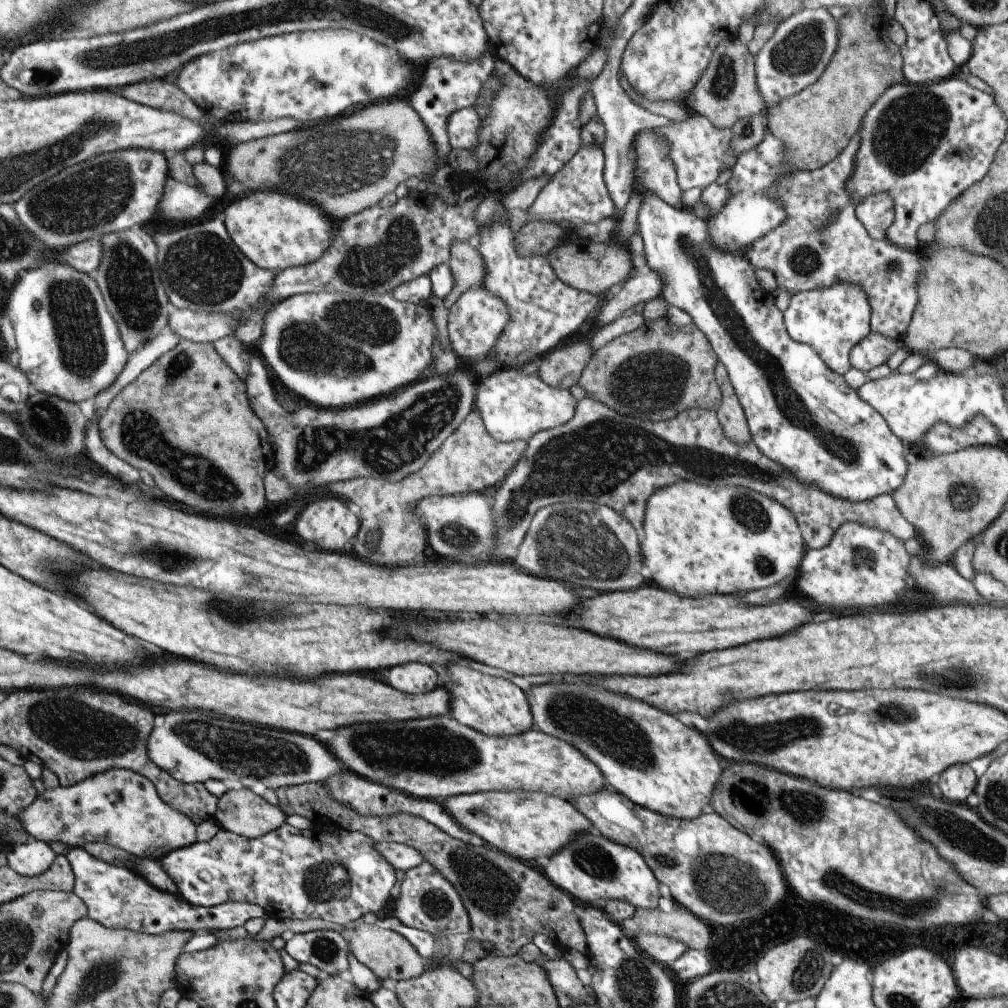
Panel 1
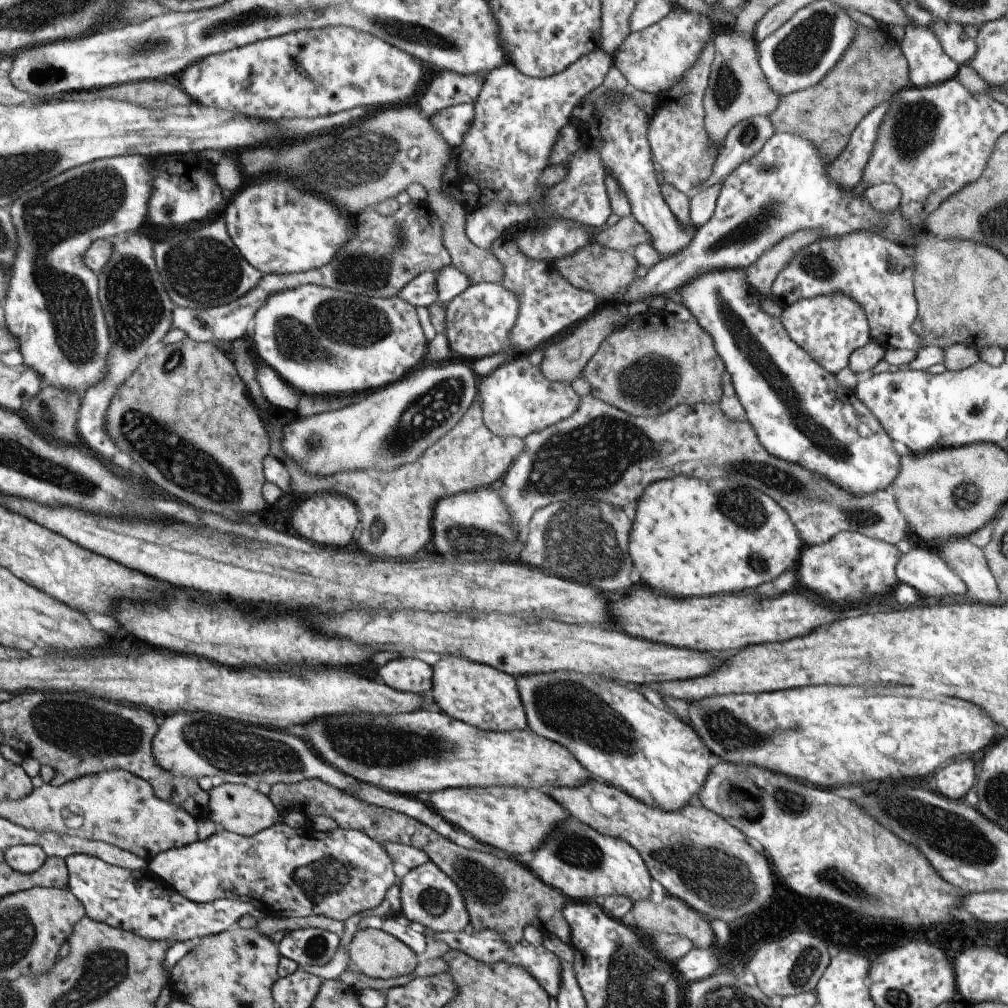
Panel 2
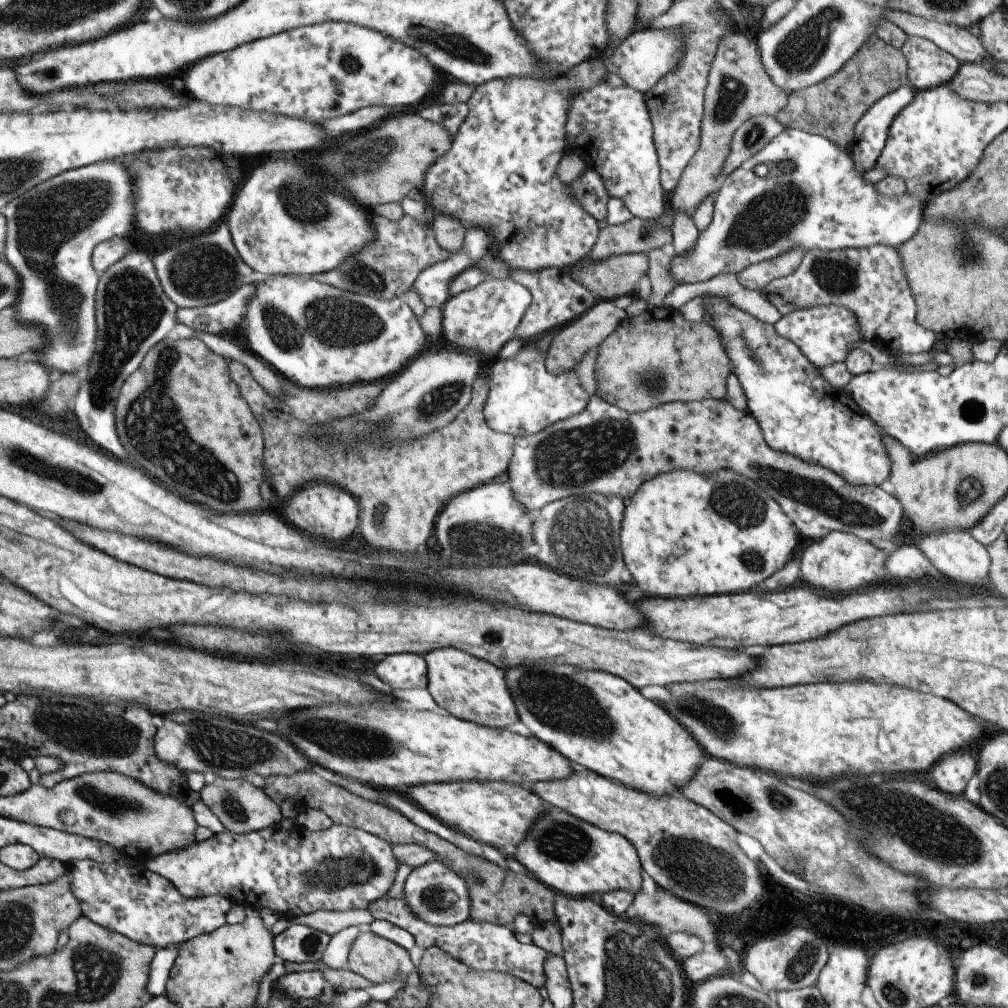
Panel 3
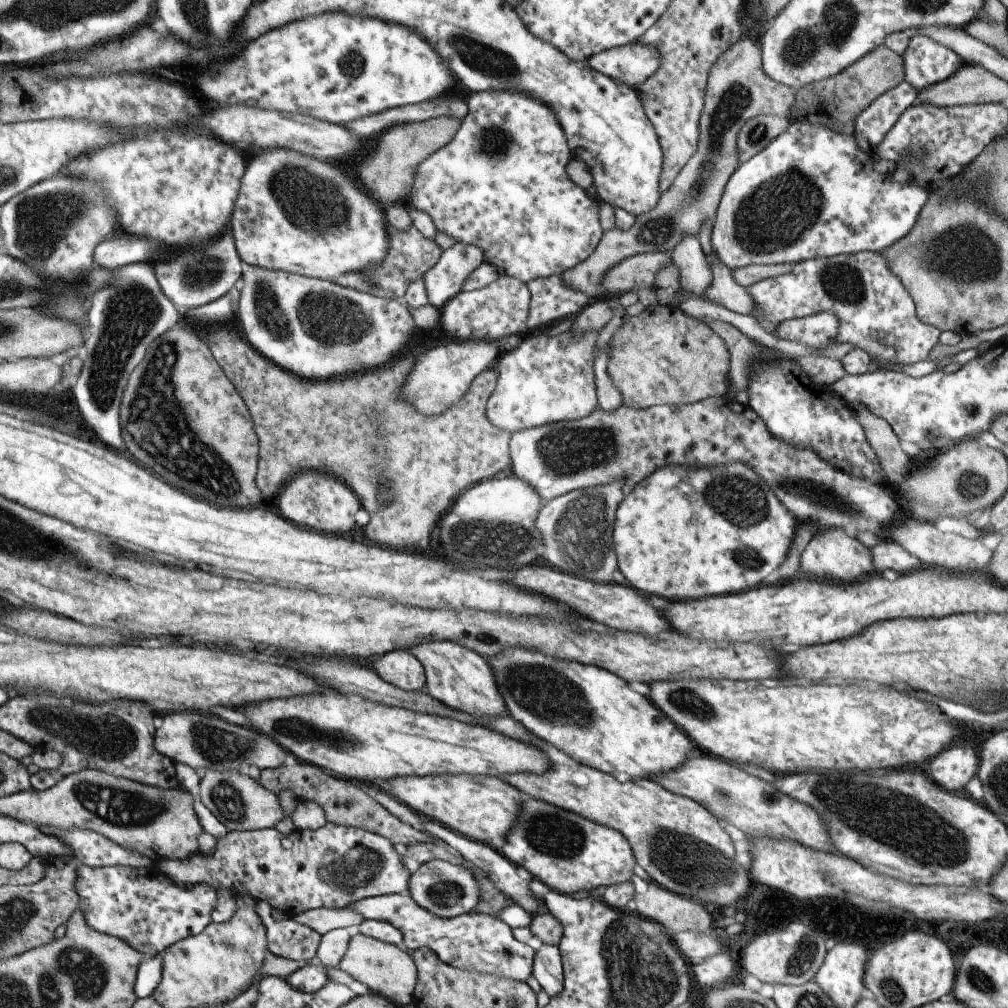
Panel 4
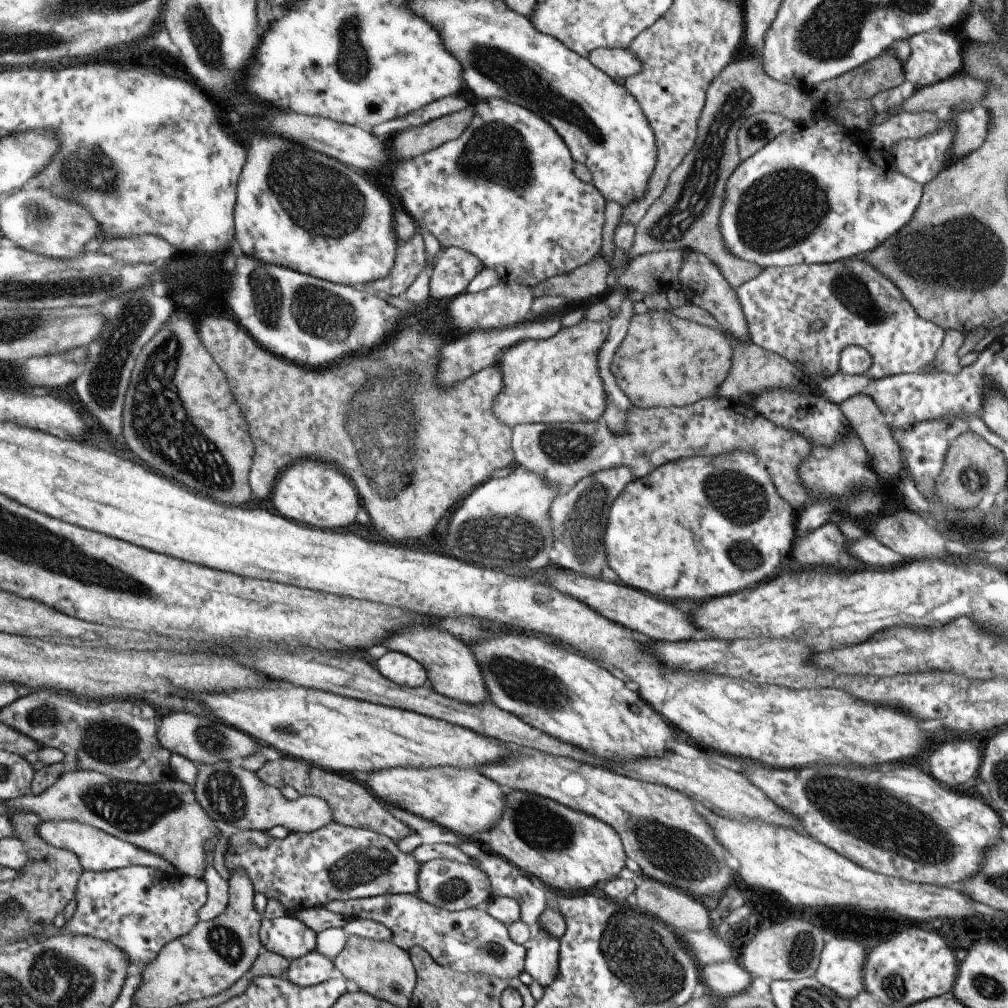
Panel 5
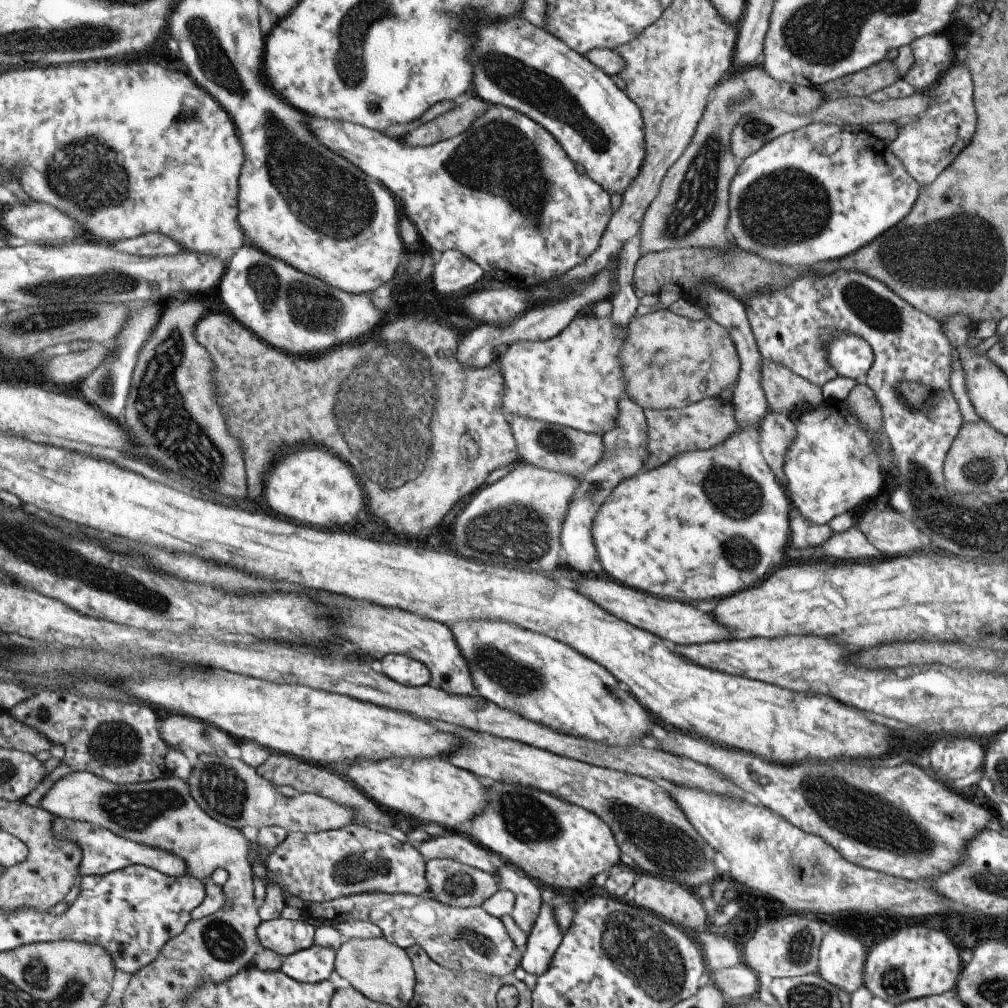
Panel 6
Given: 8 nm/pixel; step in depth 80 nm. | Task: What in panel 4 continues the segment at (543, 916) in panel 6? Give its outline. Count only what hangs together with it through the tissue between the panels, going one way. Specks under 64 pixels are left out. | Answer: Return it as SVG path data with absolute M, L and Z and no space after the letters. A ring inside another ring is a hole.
M542 945L534 952L532 977L547 996L556 997L561 994L564 976L558 947Z

